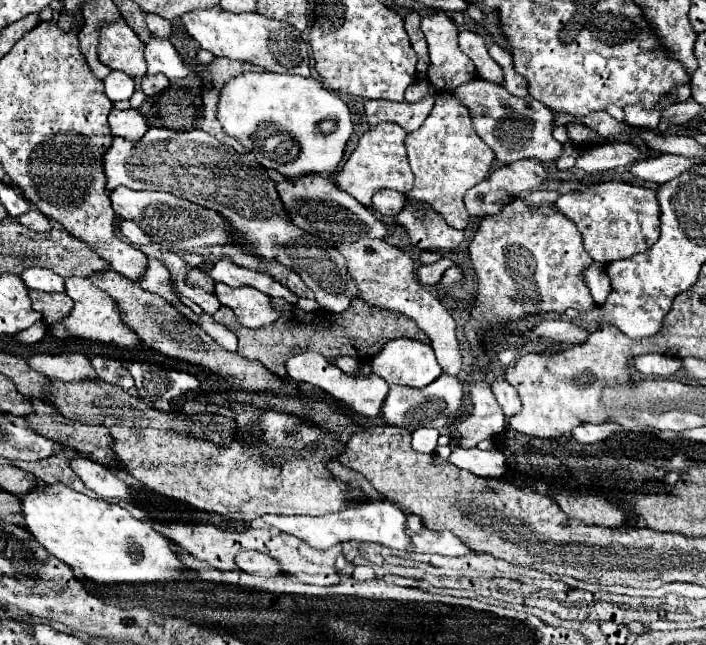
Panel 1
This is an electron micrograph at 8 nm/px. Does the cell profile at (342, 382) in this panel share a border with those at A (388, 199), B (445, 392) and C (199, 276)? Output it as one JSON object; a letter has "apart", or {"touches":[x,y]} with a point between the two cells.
{"A":"apart","B":{"touches":[382,400]},"C":"apart"}

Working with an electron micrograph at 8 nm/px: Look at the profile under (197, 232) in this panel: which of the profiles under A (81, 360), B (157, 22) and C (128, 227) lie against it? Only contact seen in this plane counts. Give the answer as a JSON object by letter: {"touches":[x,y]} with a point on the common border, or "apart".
{"A":"apart","B":"apart","C":{"touches":[138,227]}}

